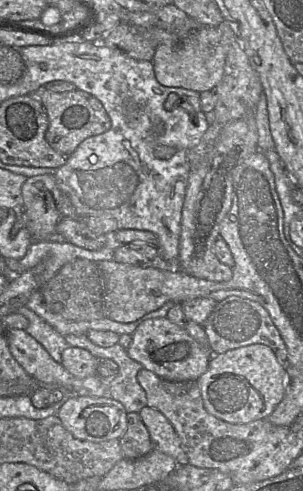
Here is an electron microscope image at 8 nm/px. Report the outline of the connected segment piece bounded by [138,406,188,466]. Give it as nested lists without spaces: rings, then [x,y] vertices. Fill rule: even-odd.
[[[145,406],[138,414],[148,429],[154,449],[171,456],[178,466],[188,465],[181,440],[169,420],[149,406]]]

